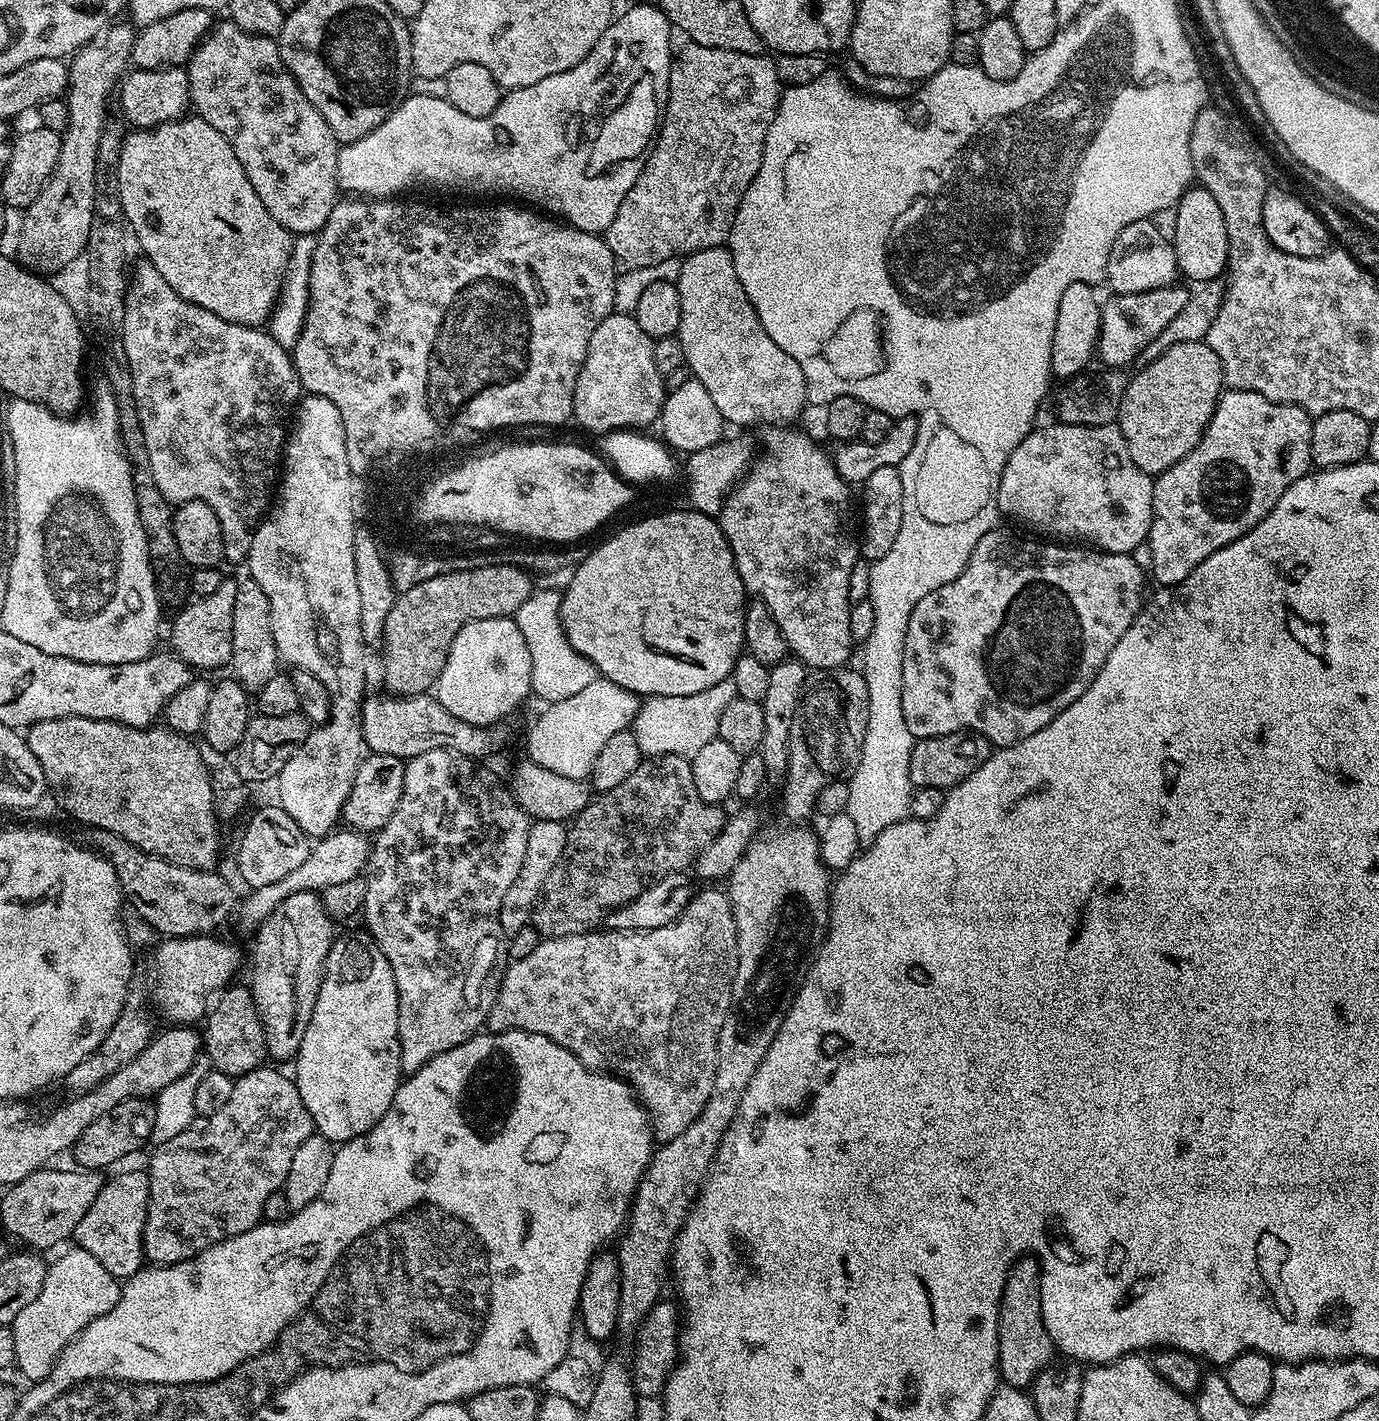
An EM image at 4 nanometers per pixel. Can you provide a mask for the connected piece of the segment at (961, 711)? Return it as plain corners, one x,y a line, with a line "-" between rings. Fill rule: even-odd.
1003,526
991,528
982,534
982,538
978,538
978,546
974,546
962,574
958,574
954,582
946,582
946,586
938,586
938,590
930,590
930,594
926,594
926,598
914,606
906,626
906,646
902,654
902,718
906,718
906,726
916,740
967,730
982,734
996,748
1005,748
1017,744
1022,738
1030,738
1030,734
1038,734
1042,726
1062,714
1062,710
1066,710
1066,706
1074,703
1090,686
1090,682
1094,682
1098,670
1102,670
1106,658
1110,658
1110,650
1114,650
1122,634
1130,630
1134,618
1146,603
1145,569
1143,572
1132,561
1133,557
1123,552
1102,552
1091,546
1065,546
1060,542
1044,543
1048,544
1023,540
1007,532

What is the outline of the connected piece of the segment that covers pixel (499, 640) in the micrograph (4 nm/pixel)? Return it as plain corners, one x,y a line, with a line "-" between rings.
499,616
475,620
462,630
458,638
450,642
450,654
446,666
442,666
436,679
436,700
454,718
462,718
477,726
496,726
503,716
508,716
532,691
531,664
526,639
516,625
515,619

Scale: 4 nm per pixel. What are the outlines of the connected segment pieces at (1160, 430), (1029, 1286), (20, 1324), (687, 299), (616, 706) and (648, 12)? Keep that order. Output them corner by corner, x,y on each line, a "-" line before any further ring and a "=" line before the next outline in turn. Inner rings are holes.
1203,339
1170,345
1137,376
1133,375
1126,394
1122,394
1118,427
1126,438
1126,450
1130,450
1134,466
1155,478
1186,458
1198,446
1224,387
1218,354
=
1031,1254
1016,1260
1008,1272
999,1310
999,1368
1003,1383
1011,1388
1029,1389
1033,1381
1056,1356
1056,1347
1046,1330
1042,1314
1041,1266
=
68,1246
63,1249
64,1253
57,1258
56,1261
51,1261
46,1270
46,1282
42,1282
42,1291
38,1293
38,1298
34,1298
34,1302
30,1302
19,1313
18,1318
14,1318
10,1325
12,1333
14,1334
14,1358
16,1359
15,1367
20,1368
22,1375
28,1379
28,1382
35,1382
37,1380
45,1380
50,1374
50,1370
56,1365
56,1360
64,1352
64,1347
71,1342
85,1328
90,1326
90,1322
94,1322
94,1318
98,1318
102,1314
106,1314
110,1310
114,1310
114,1306
120,1297
120,1290
122,1287
121,1281
110,1274
110,1270
106,1270
106,1266
102,1266
102,1262
98,1262
98,1258
94,1258
94,1254
86,1254
86,1250
77,1248
75,1246
=
727,247
699,248
679,261
680,273
674,276
678,298
682,298
682,322
679,337
682,342
684,363
692,375
710,394
718,414
729,425
760,424
759,426
788,426
800,416
804,404
809,403
808,383
802,374
802,366
766,334
746,290
738,287
738,270
734,270
734,258
=
598,678
574,697
554,701
544,708
545,712
533,722
532,729
528,732
527,759
533,760
538,766
546,766
546,770
554,770
554,774
563,774
565,778
584,780
591,777
594,762
598,754
602,754
602,746
606,746
606,742
614,738
614,734
625,731
635,722
641,703
641,697
636,693
628,692
609,680
=
655,3
636,4
629,12
624,12
613,19
612,25
598,38
594,50
578,62
570,70
562,74
550,74
550,78
542,78
542,82
534,82
534,86
525,88
513,88
501,99
500,105
490,114
482,118
470,118
470,114
462,114
462,110
454,110
454,106
448,99
442,97
428,97
419,94
409,95
396,105
396,109
370,134
363,136
361,140
345,143
338,154
338,174
336,179
339,187
344,188
345,193
355,194
360,198
388,198
393,194
404,194
407,188
412,188
421,180
424,184
437,184
440,188
461,188
464,192
509,192
512,196
525,196
529,205
540,210
552,207
567,223
574,228
581,228
583,232
597,234
607,233
610,222
614,222
614,214
618,214
618,206
622,198
634,186
638,174
644,168
644,159
647,157
658,131
658,125
662,119
662,104
659,98
667,97
668,79
674,59
674,47
672,48
672,35
674,29
668,16

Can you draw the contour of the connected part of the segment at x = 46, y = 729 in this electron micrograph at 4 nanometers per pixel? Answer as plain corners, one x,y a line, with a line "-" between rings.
50,718
46,722
38,722
27,729
26,739
34,758
38,758
38,766
42,766
42,774
48,783
51,799
56,799
56,804
64,812
69,812
78,823
88,828
101,828
115,836
121,836
126,842
138,846
138,850
154,854
163,860
174,862
178,866
187,868
202,868
212,870
217,867
216,859
220,856
220,827
221,821
214,810
214,798
210,790
211,778
208,776
206,766
202,762
199,747
187,735
175,732
168,726
149,726
146,728
131,728
113,720
99,720
98,718

